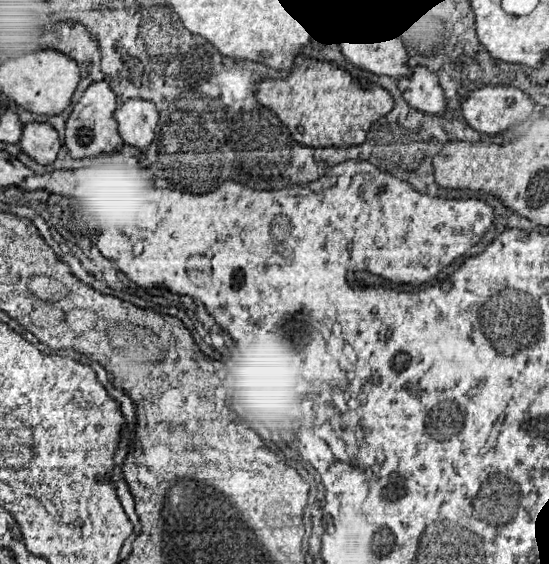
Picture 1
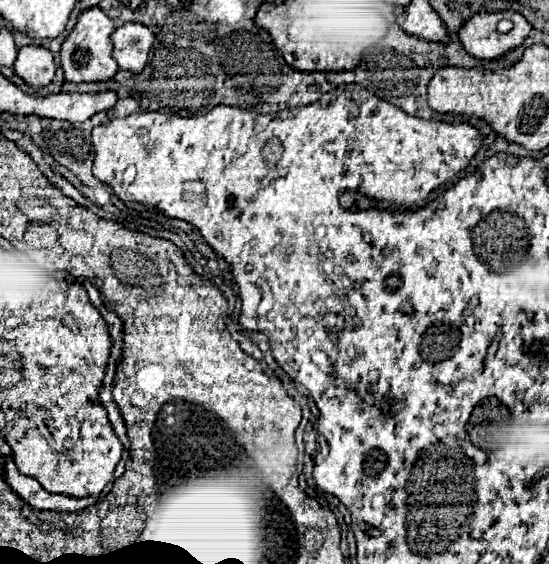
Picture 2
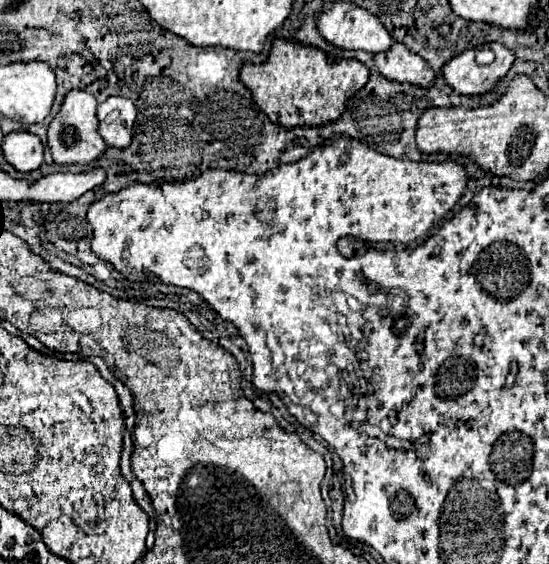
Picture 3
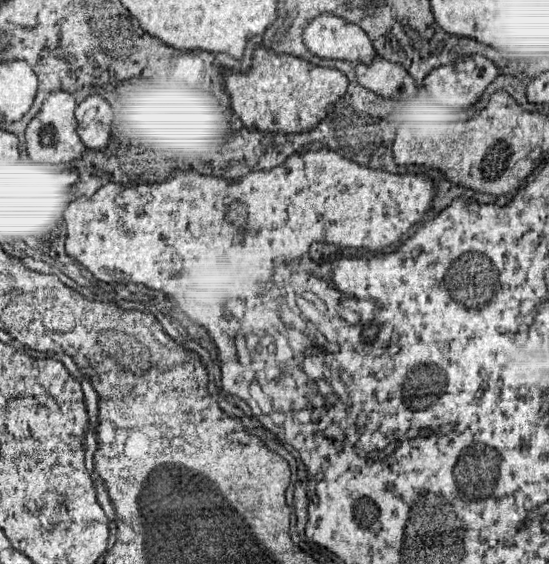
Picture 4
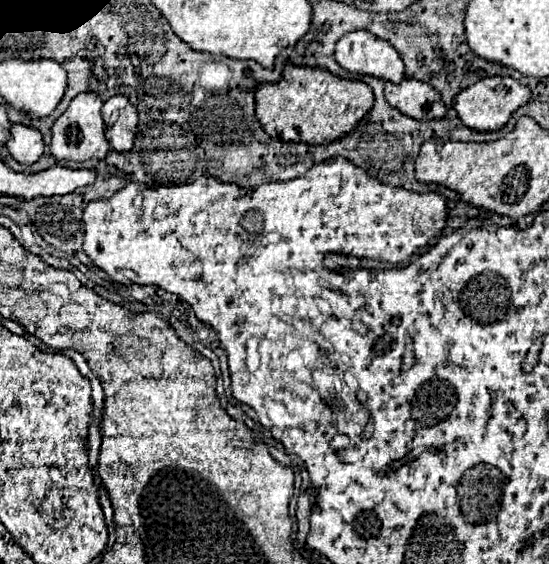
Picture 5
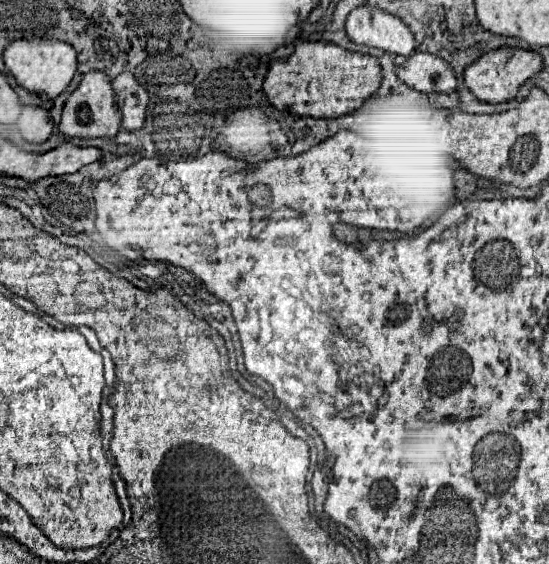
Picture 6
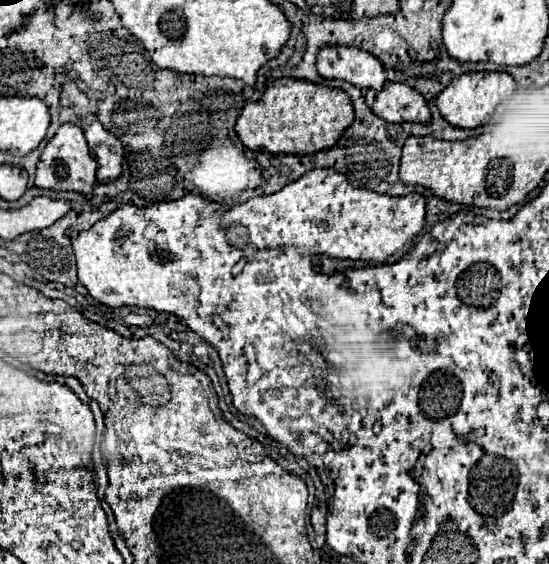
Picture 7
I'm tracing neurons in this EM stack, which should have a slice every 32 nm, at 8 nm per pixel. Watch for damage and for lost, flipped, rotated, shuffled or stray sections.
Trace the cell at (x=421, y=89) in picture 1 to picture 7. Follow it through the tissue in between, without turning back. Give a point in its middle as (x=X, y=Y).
(x=397, y=104)

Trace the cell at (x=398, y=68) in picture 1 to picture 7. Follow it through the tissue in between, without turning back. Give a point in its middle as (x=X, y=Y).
(x=356, y=67)

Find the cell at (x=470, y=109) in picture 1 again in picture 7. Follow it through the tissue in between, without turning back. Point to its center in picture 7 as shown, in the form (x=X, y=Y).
(x=468, y=102)

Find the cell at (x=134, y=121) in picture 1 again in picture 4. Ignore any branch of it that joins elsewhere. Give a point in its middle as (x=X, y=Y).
(x=95, y=117)

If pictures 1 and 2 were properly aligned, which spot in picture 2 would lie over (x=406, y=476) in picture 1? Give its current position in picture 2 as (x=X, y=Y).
(x=399, y=398)

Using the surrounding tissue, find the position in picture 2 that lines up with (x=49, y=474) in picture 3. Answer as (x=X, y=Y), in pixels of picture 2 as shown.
(x=27, y=391)

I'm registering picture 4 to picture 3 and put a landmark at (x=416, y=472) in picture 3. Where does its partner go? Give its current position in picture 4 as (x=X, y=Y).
(x=381, y=481)

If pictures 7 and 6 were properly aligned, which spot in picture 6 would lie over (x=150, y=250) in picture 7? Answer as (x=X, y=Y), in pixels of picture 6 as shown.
(x=170, y=204)

